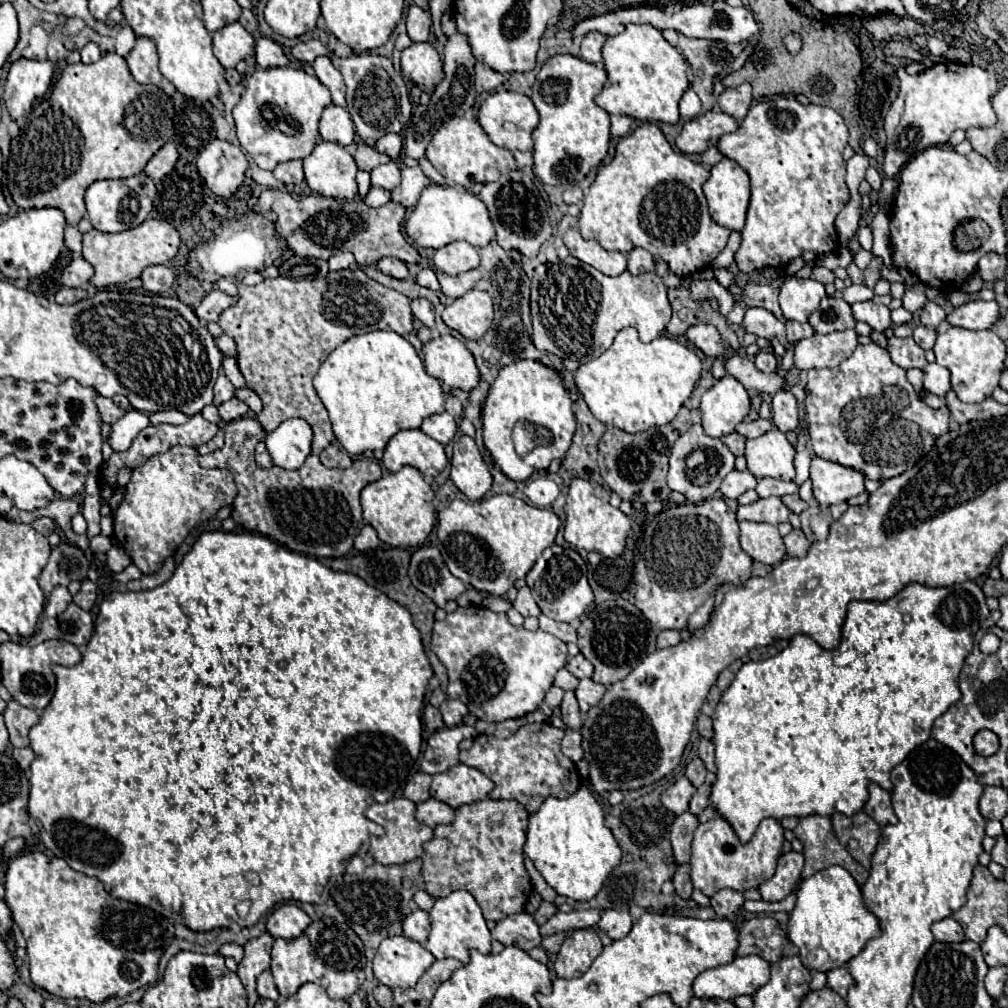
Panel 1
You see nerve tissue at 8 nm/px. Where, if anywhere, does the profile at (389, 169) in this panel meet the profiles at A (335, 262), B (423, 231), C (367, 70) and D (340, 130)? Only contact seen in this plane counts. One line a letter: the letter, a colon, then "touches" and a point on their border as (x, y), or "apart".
A: apart
B: apart
C: apart
D: apart

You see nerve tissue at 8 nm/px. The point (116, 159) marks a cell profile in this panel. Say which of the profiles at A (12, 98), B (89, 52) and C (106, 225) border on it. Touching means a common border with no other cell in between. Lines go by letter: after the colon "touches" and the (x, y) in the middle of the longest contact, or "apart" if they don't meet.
A: touches (49, 90)
B: touches (91, 62)
C: touches (104, 179)

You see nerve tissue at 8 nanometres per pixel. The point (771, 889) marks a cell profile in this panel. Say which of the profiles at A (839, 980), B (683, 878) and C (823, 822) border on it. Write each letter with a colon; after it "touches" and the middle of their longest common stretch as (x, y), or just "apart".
A: apart
B: apart
C: touches (803, 865)

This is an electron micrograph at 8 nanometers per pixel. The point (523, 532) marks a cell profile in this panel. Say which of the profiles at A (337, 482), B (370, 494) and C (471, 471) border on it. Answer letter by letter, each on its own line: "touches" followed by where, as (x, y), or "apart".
A: apart
B: touches (436, 521)
C: touches (475, 500)

